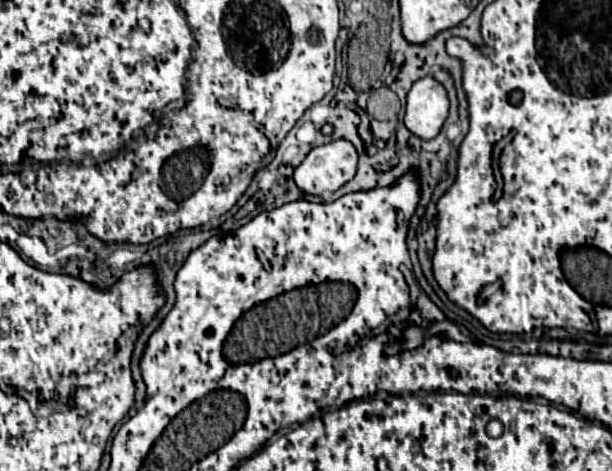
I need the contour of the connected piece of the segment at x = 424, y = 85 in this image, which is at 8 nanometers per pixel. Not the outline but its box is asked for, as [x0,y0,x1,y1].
[405,77,449,139]

